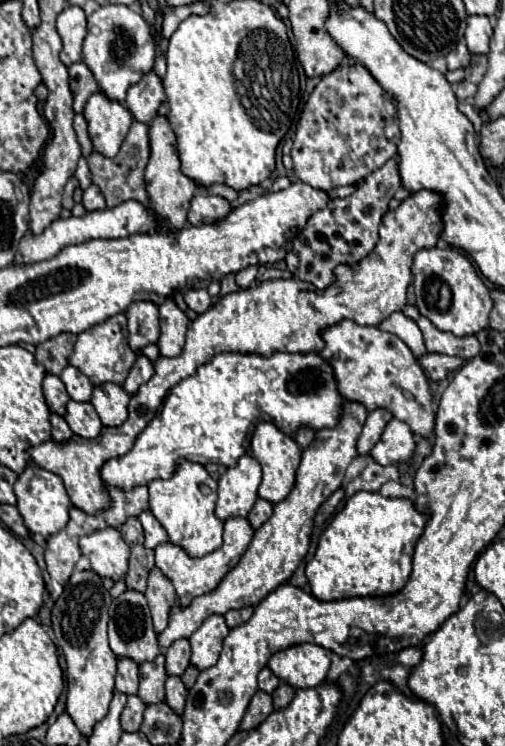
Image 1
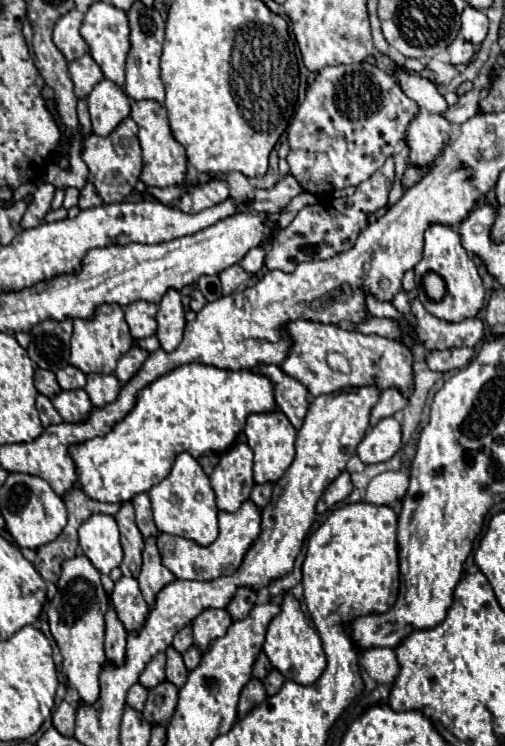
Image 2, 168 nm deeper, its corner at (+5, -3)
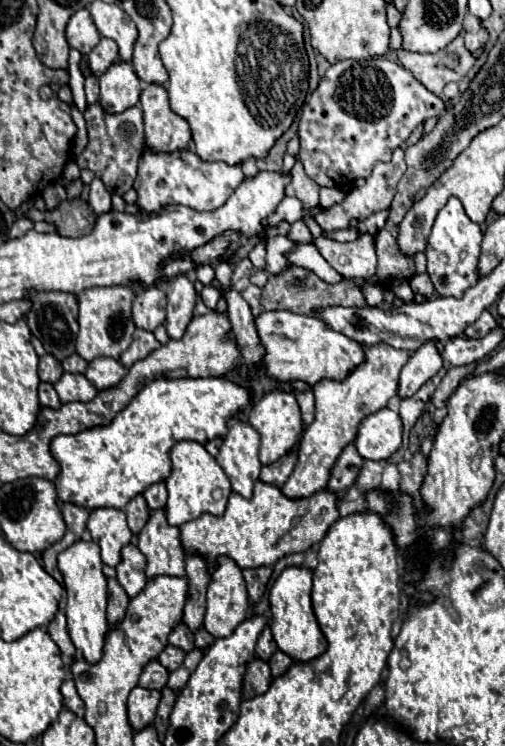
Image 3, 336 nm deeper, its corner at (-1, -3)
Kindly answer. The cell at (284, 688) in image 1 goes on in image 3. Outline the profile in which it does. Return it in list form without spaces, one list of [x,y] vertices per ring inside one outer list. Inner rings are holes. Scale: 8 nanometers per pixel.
[[[275,651],[275,653],[271,655],[271,659],[269,659],[271,675],[273,675],[273,677],[277,677],[277,675],[285,673],[285,669],[289,669],[289,665],[291,665],[291,663],[293,663],[293,659],[291,659],[287,653],[283,653],[283,651]]]

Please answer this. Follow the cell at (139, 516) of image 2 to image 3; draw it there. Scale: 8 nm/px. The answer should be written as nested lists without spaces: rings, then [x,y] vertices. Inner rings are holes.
[[[159,481],[159,483],[151,485],[143,495],[145,495],[145,499],[147,499],[149,509],[161,509],[161,507],[165,507],[165,501],[167,501],[165,481]]]

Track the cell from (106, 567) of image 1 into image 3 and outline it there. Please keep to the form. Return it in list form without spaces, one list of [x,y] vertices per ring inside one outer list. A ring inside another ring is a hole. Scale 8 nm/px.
[[[93,509],[87,521],[91,539],[101,547],[103,563],[115,567],[121,561],[121,547],[131,541],[131,529],[121,509]]]

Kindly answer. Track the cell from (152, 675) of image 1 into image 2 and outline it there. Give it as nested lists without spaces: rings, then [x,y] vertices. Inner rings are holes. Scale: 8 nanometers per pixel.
[[[157,653],[145,667],[145,671],[139,675],[139,685],[143,685],[145,689],[153,689],[159,683],[165,681],[165,653]]]

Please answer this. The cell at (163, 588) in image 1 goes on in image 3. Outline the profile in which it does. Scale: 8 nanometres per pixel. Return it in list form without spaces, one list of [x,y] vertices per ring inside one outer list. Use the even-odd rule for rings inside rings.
[[[165,509],[151,511],[147,525],[139,533],[139,549],[147,557],[147,577],[157,575],[185,577],[185,549],[181,545],[181,531],[167,523]]]

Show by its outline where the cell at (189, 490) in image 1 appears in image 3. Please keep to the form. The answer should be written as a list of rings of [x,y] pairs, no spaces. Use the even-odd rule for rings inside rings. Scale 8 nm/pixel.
[[[177,441],[171,449],[171,463],[173,463],[173,469],[171,469],[171,475],[167,477],[168,498],[165,505],[169,525],[179,527],[191,519],[197,519],[203,513],[223,515],[227,499],[233,489],[225,471],[207,453],[207,449],[197,441]]]

